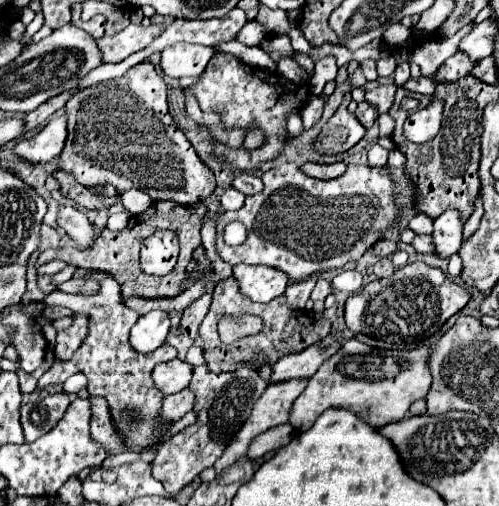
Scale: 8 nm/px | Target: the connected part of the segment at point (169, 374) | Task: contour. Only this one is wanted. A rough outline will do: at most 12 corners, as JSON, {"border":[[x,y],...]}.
{"border":[[182,360],[158,364],[154,386],[176,394],[190,384],[192,366]]}

